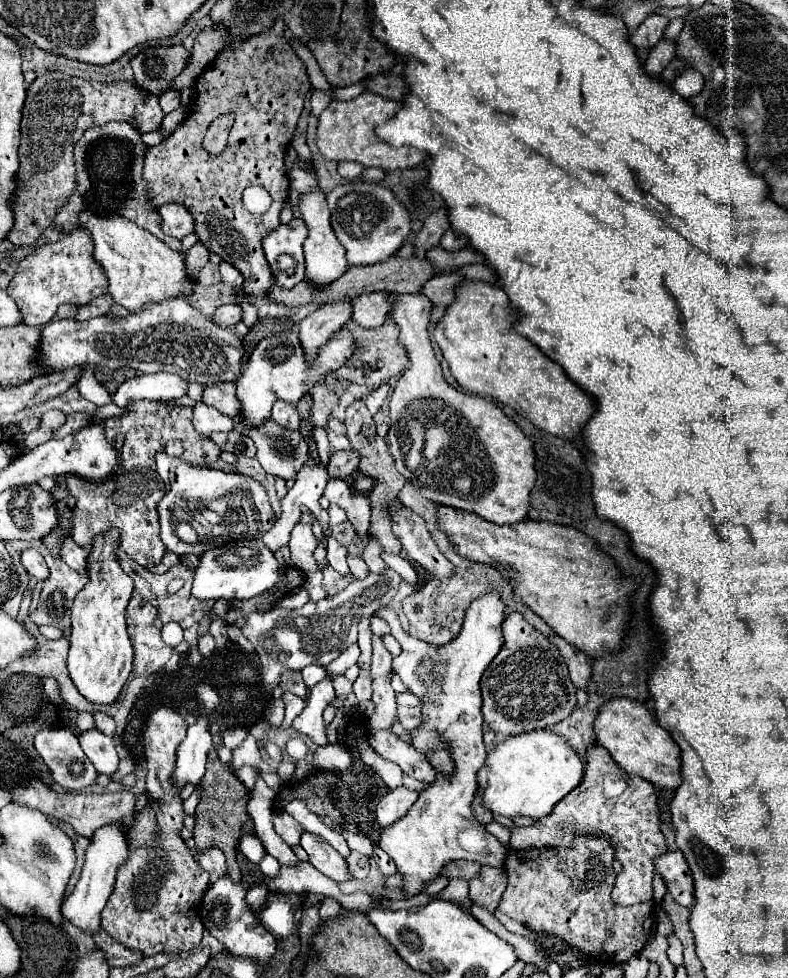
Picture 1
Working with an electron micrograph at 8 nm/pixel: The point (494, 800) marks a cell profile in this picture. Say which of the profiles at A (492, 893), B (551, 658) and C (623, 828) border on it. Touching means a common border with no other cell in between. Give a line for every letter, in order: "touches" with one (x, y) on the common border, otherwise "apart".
A: apart
B: touches (525, 732)
C: touches (567, 792)

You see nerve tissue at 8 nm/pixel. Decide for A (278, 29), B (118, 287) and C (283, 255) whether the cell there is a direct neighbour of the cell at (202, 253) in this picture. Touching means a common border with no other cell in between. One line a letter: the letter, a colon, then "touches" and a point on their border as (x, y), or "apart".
A: touches (205, 245)
B: touches (185, 270)
C: apart

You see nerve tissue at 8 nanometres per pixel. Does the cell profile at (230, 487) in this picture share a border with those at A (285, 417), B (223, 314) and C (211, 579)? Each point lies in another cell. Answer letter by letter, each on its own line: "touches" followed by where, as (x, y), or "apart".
A: apart
B: apart
C: touches (229, 542)

